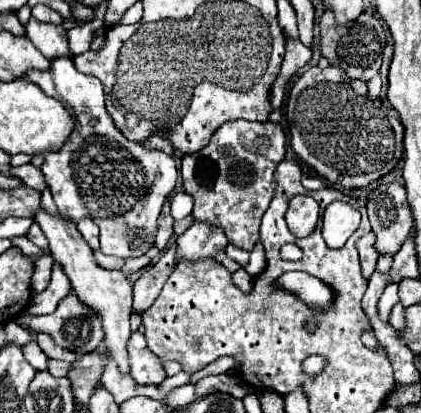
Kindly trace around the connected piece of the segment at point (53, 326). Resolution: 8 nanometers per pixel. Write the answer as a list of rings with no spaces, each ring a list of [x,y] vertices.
[[[70,293],[68,297],[64,297],[54,313],[50,313],[50,315],[32,315],[32,313],[24,311],[16,319],[16,323],[22,325],[22,327],[30,327],[34,331],[40,331],[40,333],[50,333],[60,347],[74,351],[78,357],[84,355],[84,353],[94,351],[102,343],[102,339],[104,339],[104,329],[102,329],[100,317],[88,305],[84,305],[76,297],[76,293]]]

